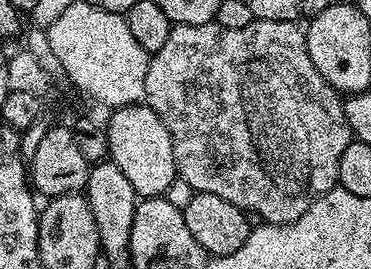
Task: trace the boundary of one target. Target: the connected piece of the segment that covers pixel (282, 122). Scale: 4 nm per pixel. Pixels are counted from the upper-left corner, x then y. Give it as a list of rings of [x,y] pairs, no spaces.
[[[253,20],[247,27],[219,27],[216,23],[208,25],[173,25],[167,43],[159,51],[152,54],[147,67],[145,80],[144,104],[152,107],[155,115],[163,119],[163,127],[171,135],[171,147],[175,151],[178,178],[190,185],[190,190],[198,193],[219,195],[219,199],[227,199],[227,203],[235,203],[235,207],[244,209],[250,215],[258,213],[262,222],[270,225],[286,225],[307,207],[317,197],[323,196],[327,191],[338,188],[337,176],[339,175],[339,159],[343,151],[347,151],[350,141],[354,140],[353,133],[349,130],[347,115],[343,104],[342,94],[319,75],[319,67],[311,63],[311,55],[307,51],[305,42],[305,29],[297,21],[258,21]]]

